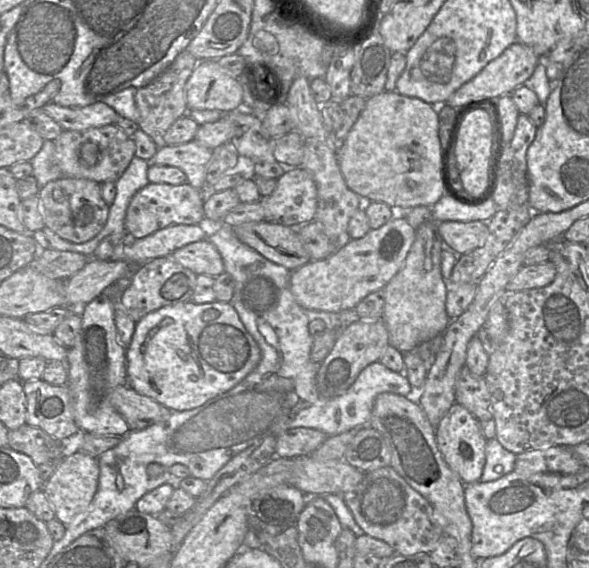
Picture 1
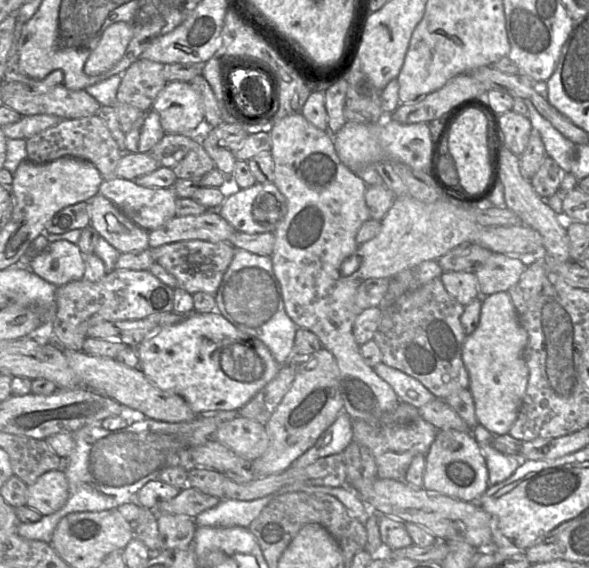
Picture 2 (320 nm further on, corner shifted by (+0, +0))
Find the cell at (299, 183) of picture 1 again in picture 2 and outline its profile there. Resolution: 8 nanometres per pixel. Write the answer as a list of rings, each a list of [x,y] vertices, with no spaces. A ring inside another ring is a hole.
[[[258,183],[248,188],[231,188],[230,195],[218,208],[219,214],[230,223],[236,231],[248,234],[275,232],[288,211],[285,195],[271,183]]]

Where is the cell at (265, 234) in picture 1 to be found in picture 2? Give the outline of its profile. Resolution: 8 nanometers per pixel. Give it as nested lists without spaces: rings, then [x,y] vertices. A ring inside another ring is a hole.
[[[217,209],[200,215],[175,216],[160,228],[149,232],[149,248],[196,239],[229,243],[229,238],[235,231]]]

